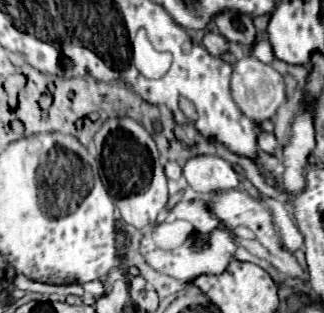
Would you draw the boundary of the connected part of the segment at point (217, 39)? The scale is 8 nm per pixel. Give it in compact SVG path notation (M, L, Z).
M205 33L201 43L215 57L221 57L221 55L225 55L229 51L229 41L225 37L221 37L219 33Z

